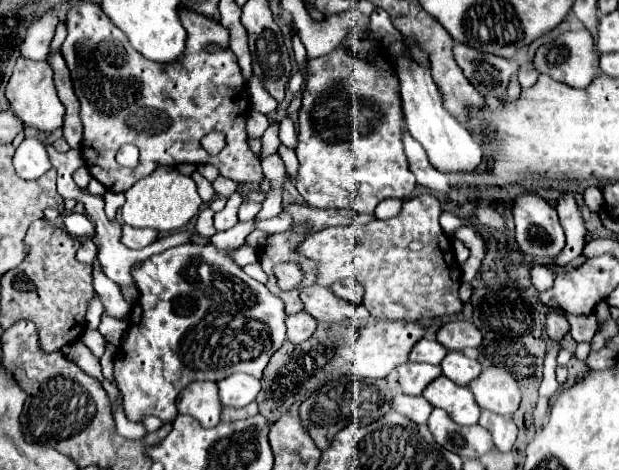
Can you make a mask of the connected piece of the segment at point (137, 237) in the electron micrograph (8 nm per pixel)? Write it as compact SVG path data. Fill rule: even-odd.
M127 224L121 226L123 230L123 236L121 236L121 242L127 246L127 248L143 248L143 246L149 246L151 242L157 240L157 232L155 230L135 230L135 228L129 228Z

